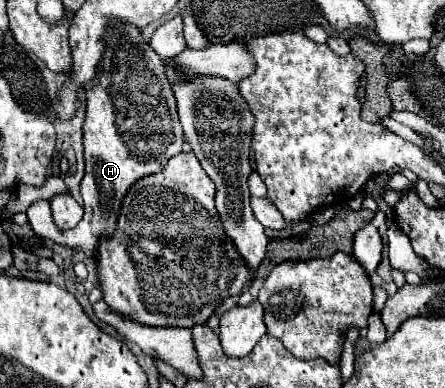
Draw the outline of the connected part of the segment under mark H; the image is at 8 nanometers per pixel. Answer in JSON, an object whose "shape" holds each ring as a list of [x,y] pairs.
{"shape":[[[134,26],[126,28],[126,36],[108,40],[112,44],[98,66],[98,76],[84,88],[88,100],[83,125],[86,174],[80,188],[84,208],[82,224],[72,230],[60,230],[52,220],[48,200],[34,202],[26,212],[36,236],[84,252],[90,258],[96,258],[100,240],[114,234],[122,200],[132,184],[142,180],[142,176],[160,172],[172,156],[182,152],[184,144],[176,100],[164,74],[164,62],[150,44],[140,38]]]}

